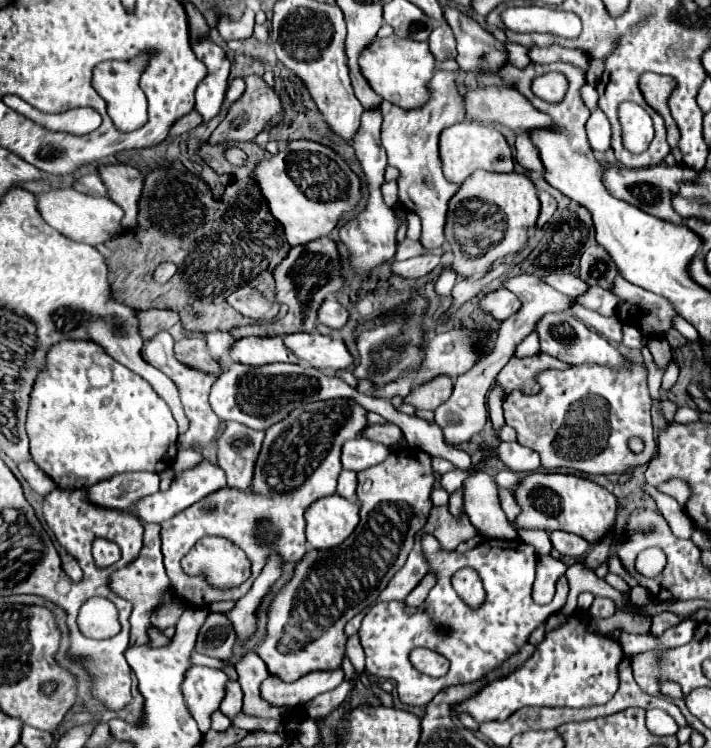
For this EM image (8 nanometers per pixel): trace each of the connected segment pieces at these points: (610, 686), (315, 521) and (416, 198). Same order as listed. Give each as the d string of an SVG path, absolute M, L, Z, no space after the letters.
M583 610L573 612L559 628L553 628L545 634L545 640L535 646L535 652L531 658L521 664L515 672L511 672L505 678L493 680L493 684L485 684L477 694L469 696L463 702L453 704L453 712L469 714L479 724L483 722L495 722L495 720L507 720L507 716L515 714L519 708L525 706L547 706L547 708L587 708L587 706L601 706L607 704L617 688L619 688L619 664L623 660L623 648L621 642L609 634L595 634L589 632L589 614Z
M331 494L325 498L319 498L317 502L313 502L307 512L305 512L305 534L307 534L307 544L309 548L331 548L333 544L341 544L357 526L359 522L359 506L345 500L339 494Z
M437 70L433 74L431 82L427 84L429 100L421 108L403 110L389 102L381 104L381 116L383 116L381 144L387 150L387 164L399 170L397 186L399 186L401 208L407 212L415 212L421 218L423 248L439 248L445 242L443 226L445 226L447 204L459 188L457 184L445 180L445 176L441 172L441 164L439 164L439 148L437 148L441 130L465 120L463 100L457 94L455 78L457 78L455 72Z

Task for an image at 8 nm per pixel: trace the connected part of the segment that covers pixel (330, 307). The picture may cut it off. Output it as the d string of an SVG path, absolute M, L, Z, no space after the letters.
M333 298L323 300L323 306L319 306L319 322L329 328L343 328L349 318L349 312Z

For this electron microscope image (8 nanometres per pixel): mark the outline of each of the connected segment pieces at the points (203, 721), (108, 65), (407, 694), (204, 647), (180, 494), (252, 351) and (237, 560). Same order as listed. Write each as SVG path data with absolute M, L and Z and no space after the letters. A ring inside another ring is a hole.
M191 666L185 672L185 680L181 684L185 704L191 708L199 730L209 730L209 718L219 708L225 696L225 682L229 678L223 670L207 668L207 666Z
M139 54L131 60L119 60L119 62L101 62L95 66L93 72L93 86L99 92L99 96L107 102L107 114L111 116L113 124L123 130L131 132L141 128L147 122L147 100L143 94L139 94L139 78L143 68L147 68L149 54Z
M423 532L421 546L429 562L429 572L434 572L437 579L423 606L409 608L404 602L377 602L365 614L359 628L361 646L367 656L365 670L375 678L395 680L399 700L409 706L427 706L427 702L431 702L431 698L439 690L453 684L475 682L489 670L497 668L503 660L507 660L527 642L529 634L543 620L547 620L551 614L563 608L569 592L567 578L563 576L557 582L557 592L551 604L539 606L533 602L531 586L535 580L537 552L531 544L525 544L521 540L483 540L473 550L459 554L455 550L443 550L435 536ZM461 568L473 568L483 582L487 598L479 610L471 610L467 604L463 604L463 600L451 586L453 574ZM437 626L447 626L451 634L439 636L435 632ZM417 646L427 646L443 654L451 662L447 676L431 678L423 676L421 672L415 672L415 668L409 662L409 652Z
M211 612L205 618L203 626L199 628L197 652L219 658L219 660L229 660L235 640L237 640L237 634L229 618L225 614Z
M203 458L197 466L193 466L193 468L185 470L185 472L177 474L167 492L161 492L161 490L159 490L159 492L155 492L155 494L151 494L151 496L145 496L143 500L137 500L135 504L131 504L129 512L133 512L133 514L135 514L141 522L145 522L145 524L149 524L149 522L161 524L161 522L169 520L171 516L179 514L181 510L189 508L191 504L199 502L199 500L205 498L209 492L215 492L217 488L223 488L223 486L225 486L225 472L223 472L219 466L215 466L215 464L211 464L209 460Z
M249 336L235 340L231 346L231 360L249 364L249 366L263 366L273 362L299 362L295 354L283 344L281 336Z
M223 536L201 538L181 560L181 566L187 576L203 572L209 583L223 588L245 582L251 570L245 552Z

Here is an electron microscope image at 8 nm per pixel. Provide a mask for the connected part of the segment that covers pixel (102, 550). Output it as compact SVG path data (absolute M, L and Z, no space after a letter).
M97 538L93 542L93 558L95 558L95 564L99 564L97 568L103 570L113 566L121 558L121 552L119 552L119 546L115 546L113 542Z

